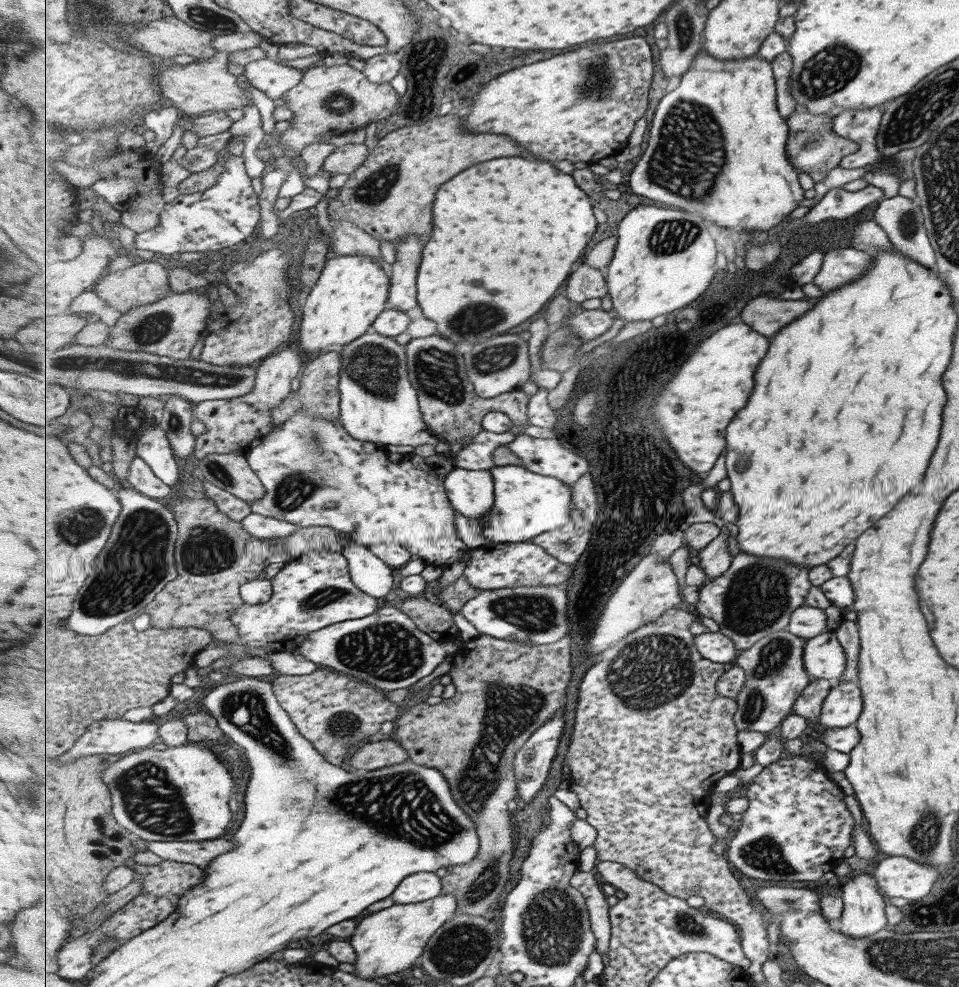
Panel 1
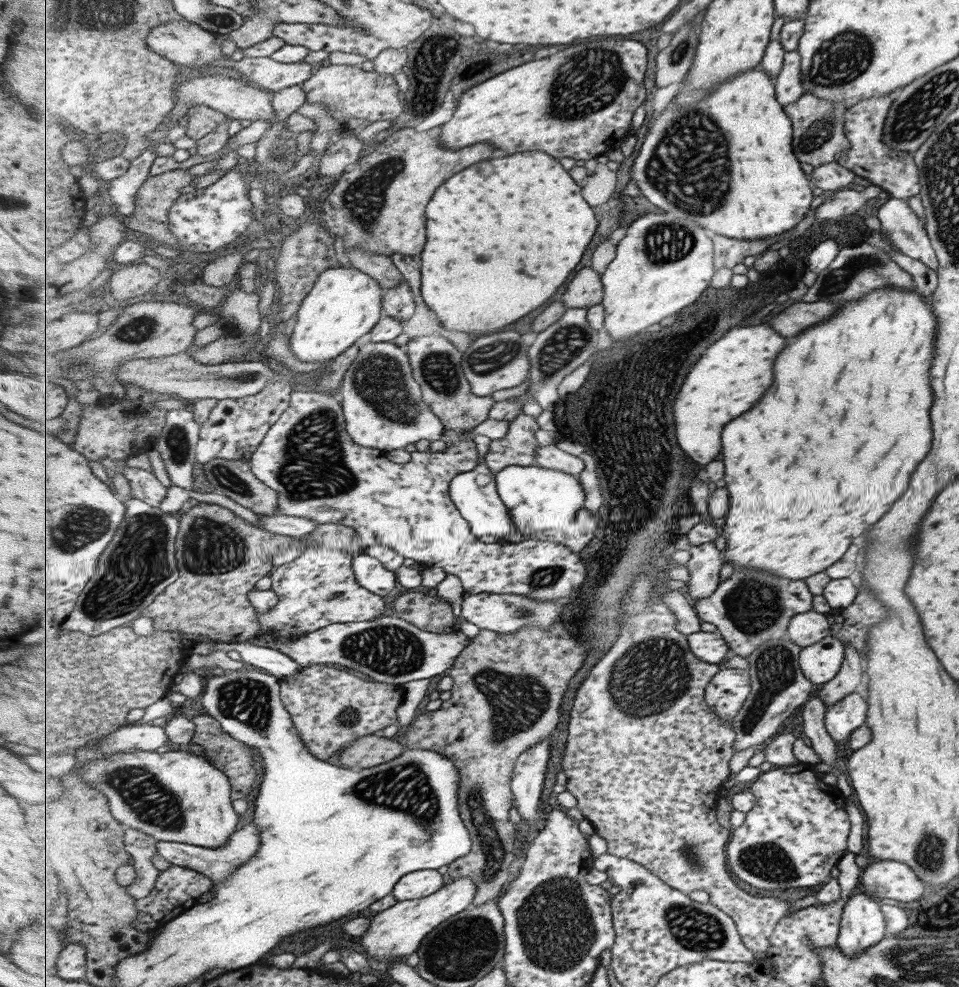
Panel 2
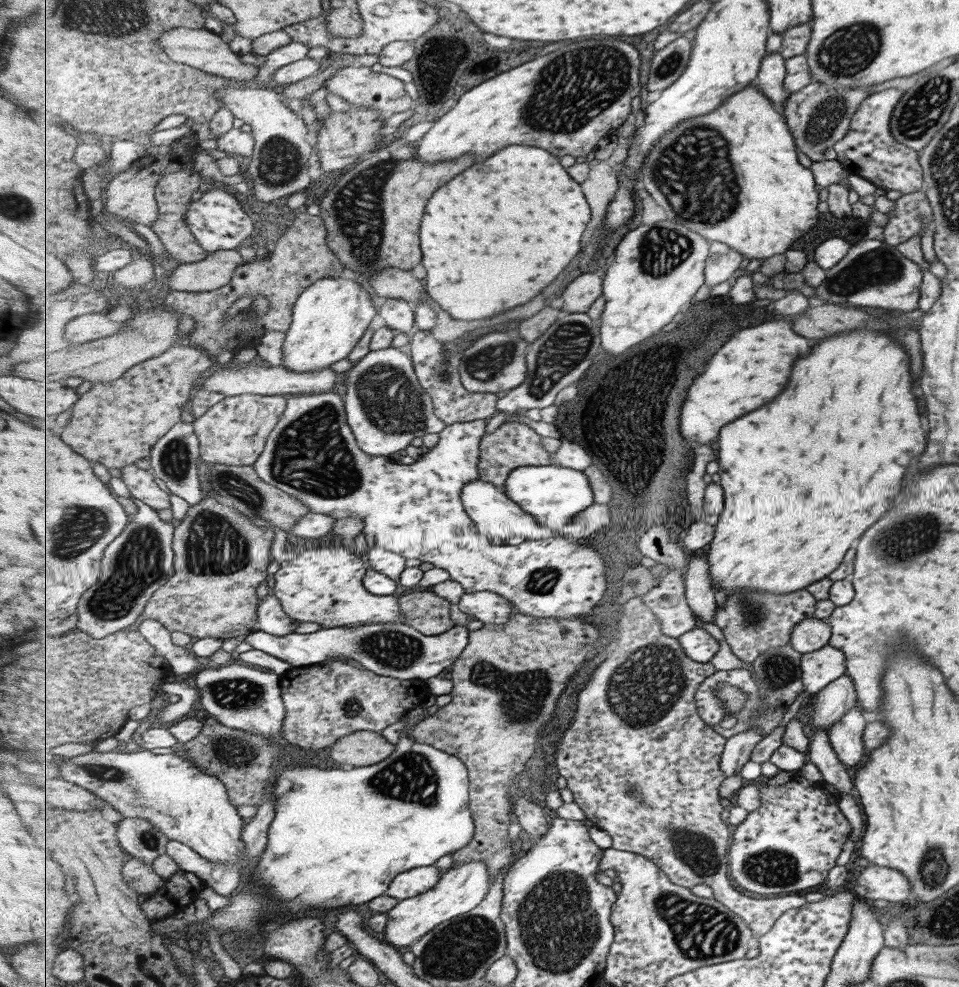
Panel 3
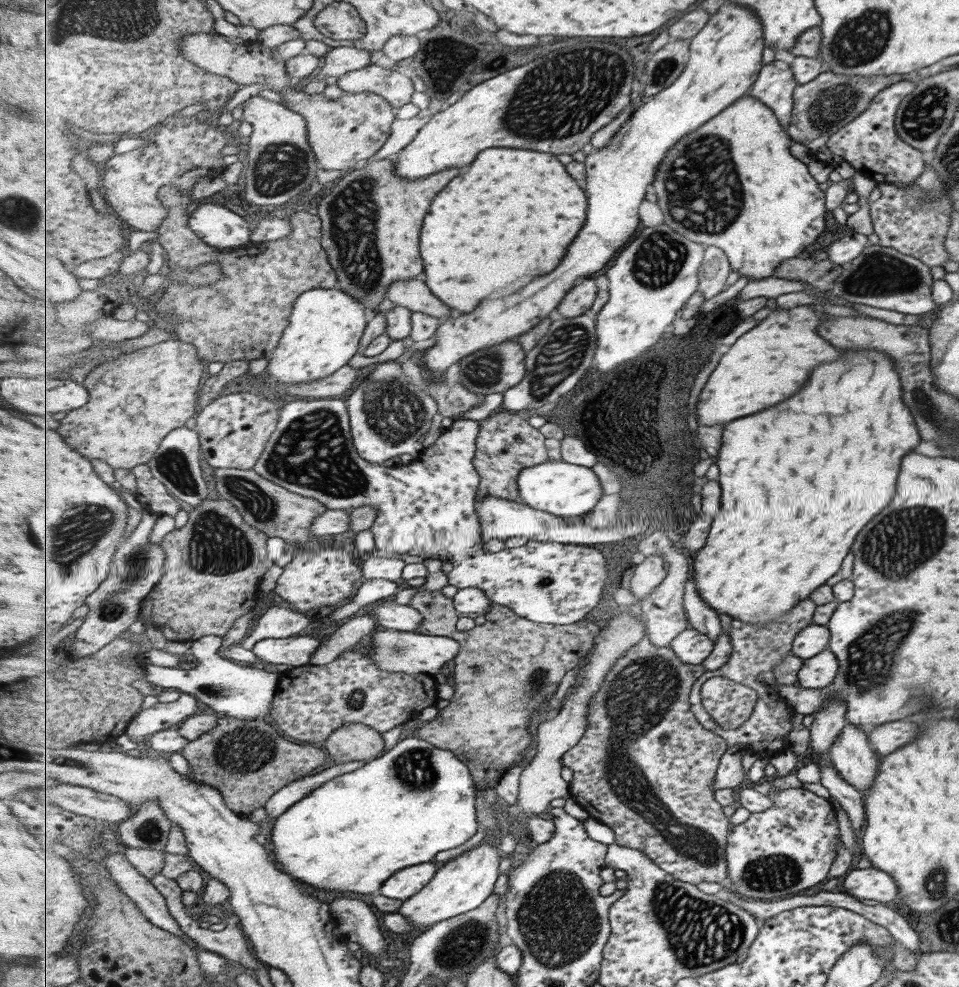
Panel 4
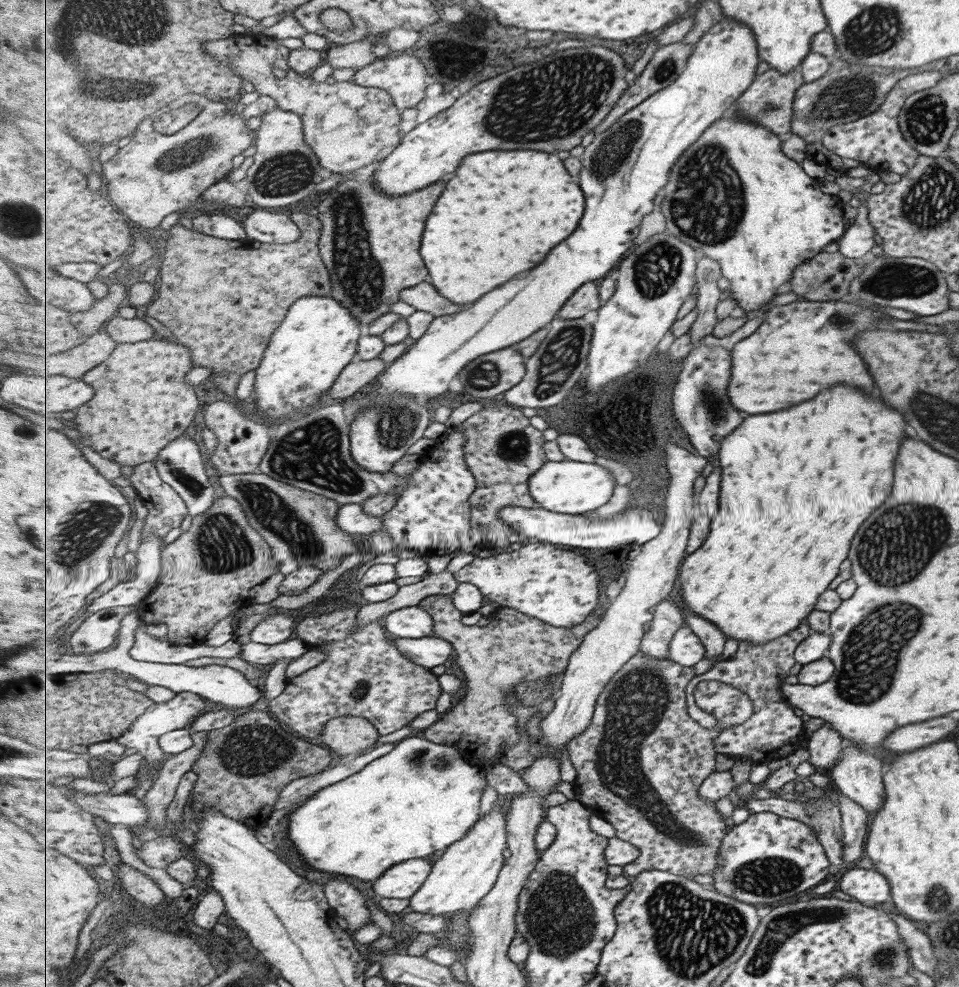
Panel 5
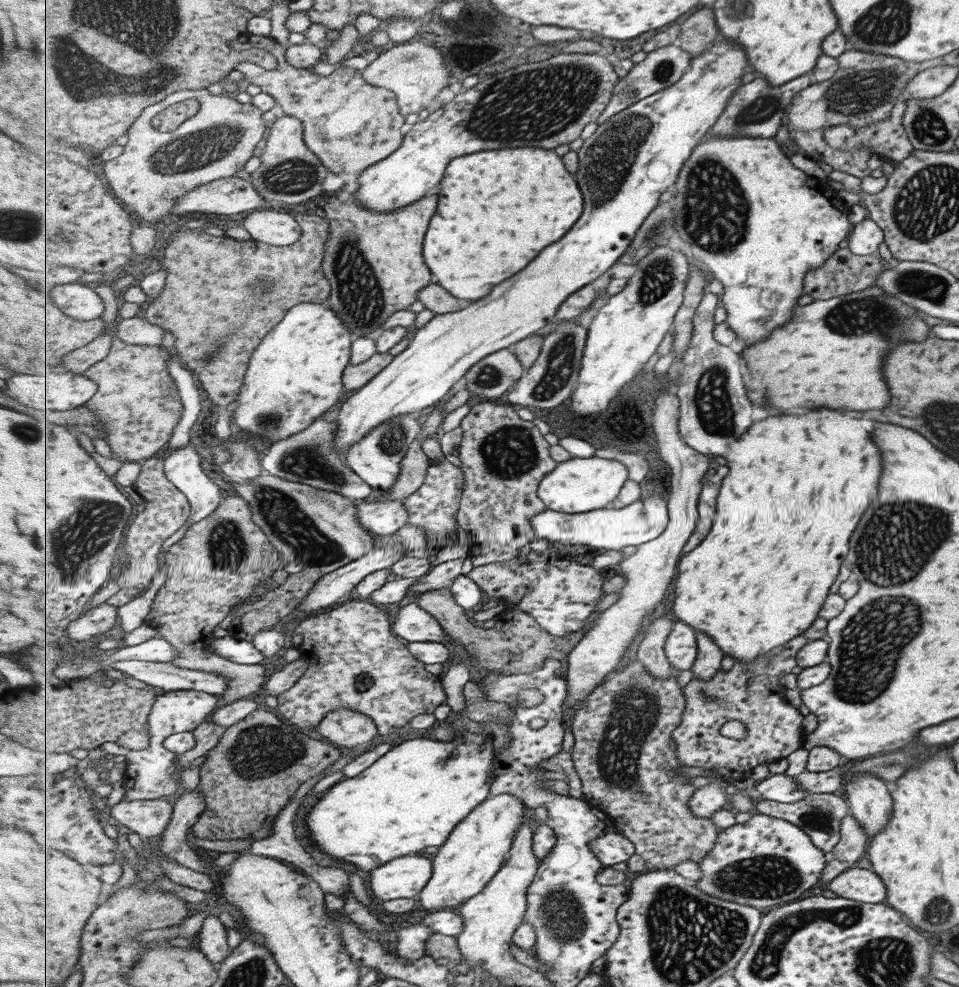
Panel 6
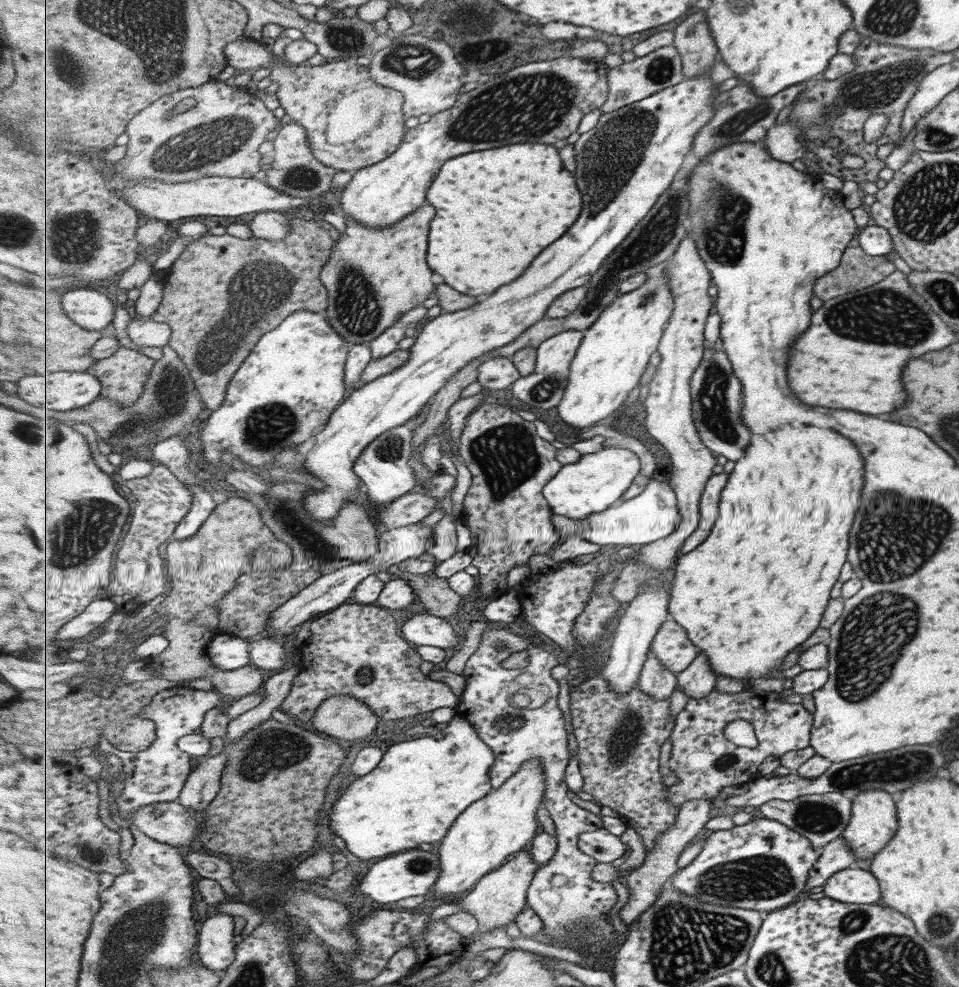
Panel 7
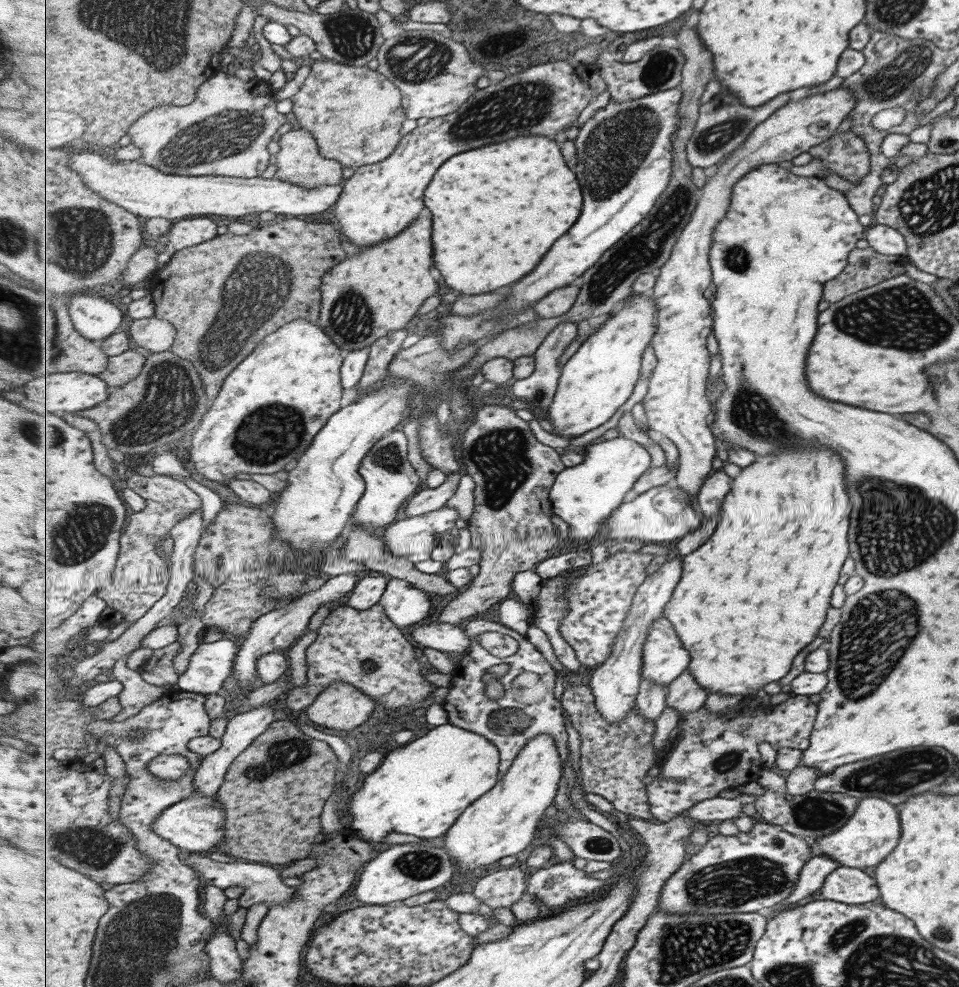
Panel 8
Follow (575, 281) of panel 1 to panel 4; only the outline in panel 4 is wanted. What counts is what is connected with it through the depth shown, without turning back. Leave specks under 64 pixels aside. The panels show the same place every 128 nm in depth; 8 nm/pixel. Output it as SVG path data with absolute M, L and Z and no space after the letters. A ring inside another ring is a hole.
M583 279L567 294L563 303L557 308L564 318L584 316L587 310L592 310L598 298L597 287L602 280Z

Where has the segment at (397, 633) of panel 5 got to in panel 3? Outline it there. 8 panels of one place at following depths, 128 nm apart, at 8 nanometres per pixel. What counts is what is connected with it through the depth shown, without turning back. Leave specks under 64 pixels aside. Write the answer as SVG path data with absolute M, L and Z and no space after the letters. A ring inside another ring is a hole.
M299 537L302 547L291 544L289 549L299 554L289 561L283 561L274 574L273 594L278 597L289 617L299 622L316 622L321 628L403 622L403 611L397 596L371 594L364 585L367 569L366 557L359 557L349 546L343 548L317 548L317 539Z

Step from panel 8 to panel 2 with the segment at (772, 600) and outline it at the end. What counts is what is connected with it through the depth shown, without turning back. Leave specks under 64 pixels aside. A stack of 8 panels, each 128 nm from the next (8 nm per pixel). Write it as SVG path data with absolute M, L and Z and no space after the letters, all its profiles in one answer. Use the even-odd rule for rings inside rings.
M878 289L859 300L847 300L843 306L837 307L835 313L831 322L823 322L823 326L815 326L815 330L803 330L803 334L791 338L791 346L785 350L783 358L779 358L775 390L771 390L771 394L767 394L767 398L763 398L763 402L759 402L755 410L739 416L731 426L727 426L727 430L723 430L723 452L720 458L727 466L723 470L723 479L730 490L731 502L724 526L723 536L727 549L723 551L723 560L727 564L733 564L735 568L763 570L789 580L804 580L813 574L824 572L845 556L855 536L859 536L867 526L875 525L881 514L891 508L891 504L899 498L899 492L905 490L909 474L923 460L931 446L931 428L927 414L931 404L931 390L927 384L927 368L933 359L936 317L932 316L930 302L921 300L915 290Z

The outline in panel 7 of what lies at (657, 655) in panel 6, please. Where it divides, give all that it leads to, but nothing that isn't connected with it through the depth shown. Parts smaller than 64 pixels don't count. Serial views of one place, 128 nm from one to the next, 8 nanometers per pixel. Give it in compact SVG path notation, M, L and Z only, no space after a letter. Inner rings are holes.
M649 650L647 662L641 672L641 690L655 700L671 699L678 686L678 675L663 666L663 662L655 656L653 650Z

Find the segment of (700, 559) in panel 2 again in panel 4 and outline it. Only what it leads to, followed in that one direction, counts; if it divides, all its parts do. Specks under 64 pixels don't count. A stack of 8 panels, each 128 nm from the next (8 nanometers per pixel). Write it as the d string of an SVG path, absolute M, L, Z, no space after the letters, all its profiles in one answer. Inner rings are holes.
M694 575L687 581L684 604L691 626L701 634L707 634L713 642L717 643L723 634L719 612L713 610L711 604L703 600L701 592L697 592L697 580Z

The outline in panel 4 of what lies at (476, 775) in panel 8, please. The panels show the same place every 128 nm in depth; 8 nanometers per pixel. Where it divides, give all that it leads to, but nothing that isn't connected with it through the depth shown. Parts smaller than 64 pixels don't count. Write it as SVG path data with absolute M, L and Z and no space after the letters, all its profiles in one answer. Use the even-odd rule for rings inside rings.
M421 738L403 739L397 744L397 747L388 754L383 754L380 758L361 766L358 770L325 782L325 784L319 786L317 790L313 790L310 796L307 796L304 800L298 801L292 808L289 808L287 812L279 816L269 828L274 844L273 853L275 854L275 860L278 862L279 869L286 872L286 874L297 878L297 880L301 880L301 883L309 882L309 884L314 887L319 886L321 890L323 890L323 888L327 888L327 890L339 890L342 894L344 894L344 892L377 894L381 892L383 883L399 872L399 870L409 866L417 866L425 862L433 862L433 858L435 858L439 852L457 848L457 846L465 844L467 840L471 840L471 838L477 834L477 826L479 826L479 793L475 782L474 776L471 775L470 768L467 767L454 752L434 747Z

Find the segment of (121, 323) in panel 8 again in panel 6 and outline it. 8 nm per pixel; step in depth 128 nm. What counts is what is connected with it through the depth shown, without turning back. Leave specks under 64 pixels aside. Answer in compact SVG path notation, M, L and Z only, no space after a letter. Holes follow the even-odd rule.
M70 283L57 285L51 290L58 307L79 321L97 321L105 312L101 296L90 284Z

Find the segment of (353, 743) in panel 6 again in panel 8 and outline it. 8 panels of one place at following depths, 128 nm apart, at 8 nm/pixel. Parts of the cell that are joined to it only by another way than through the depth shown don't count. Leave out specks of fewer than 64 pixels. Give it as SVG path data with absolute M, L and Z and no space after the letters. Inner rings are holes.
M333 681L323 693L319 694L306 712L312 722L344 734L346 730L355 730L357 726L367 722L371 718L373 710L375 710L375 699L371 695L363 693L359 687L355 687L351 683Z

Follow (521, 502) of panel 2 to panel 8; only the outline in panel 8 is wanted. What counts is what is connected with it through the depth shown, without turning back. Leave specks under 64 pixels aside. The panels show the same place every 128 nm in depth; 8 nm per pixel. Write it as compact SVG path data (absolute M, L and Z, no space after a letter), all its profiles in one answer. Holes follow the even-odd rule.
M615 437L607 442L603 440L601 444L587 444L583 461L558 474L550 492L555 514L571 526L570 536L575 541L587 544L593 554L593 563L609 558L609 545L605 546L601 540L605 522L622 506L625 496L629 490L634 490L639 478L654 465L647 447L635 440Z

